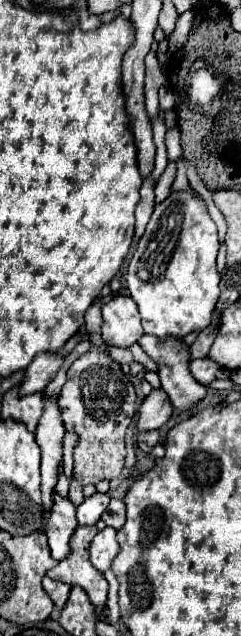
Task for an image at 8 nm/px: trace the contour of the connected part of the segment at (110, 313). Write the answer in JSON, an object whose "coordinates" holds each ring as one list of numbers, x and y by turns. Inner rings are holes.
{"coordinates":[[114,296,102,306,102,340,108,346,128,348,144,334,138,320,138,308,130,296]]}

